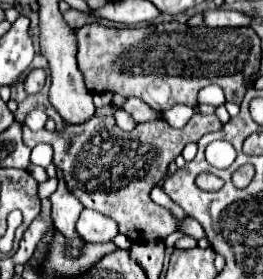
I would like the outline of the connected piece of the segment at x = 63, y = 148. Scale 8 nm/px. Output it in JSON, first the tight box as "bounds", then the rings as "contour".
{"bounds":[23,114,223,242],"contour":[[[195,114],[185,128],[177,130],[163,118],[137,124],[131,132],[121,130],[113,116],[95,116],[87,124],[69,126],[65,132],[33,132],[23,126],[23,140],[27,146],[41,142],[51,144],[57,156],[57,166],[65,174],[67,188],[79,198],[85,208],[113,218],[119,232],[131,242],[157,242],[175,232],[175,218],[167,208],[157,206],[149,192],[163,182],[169,164],[183,152],[185,144],[197,142],[207,132],[217,132],[223,124],[215,114]]]}

